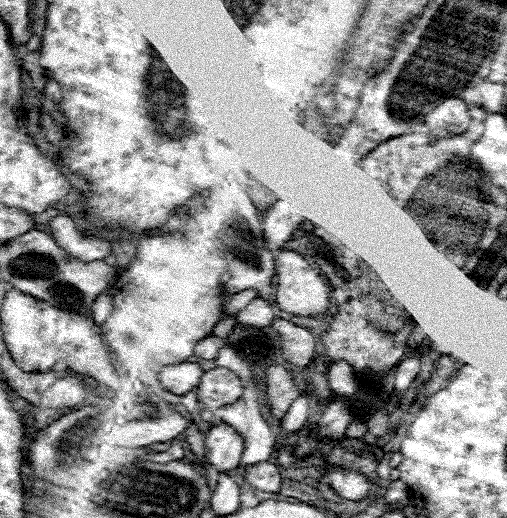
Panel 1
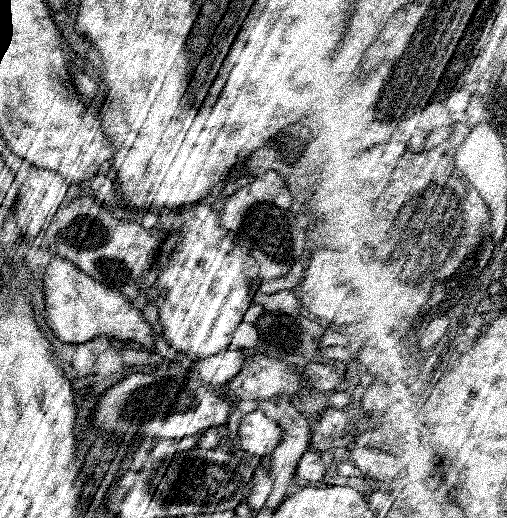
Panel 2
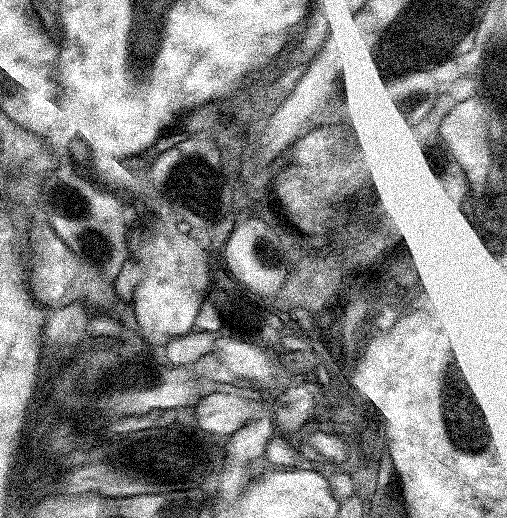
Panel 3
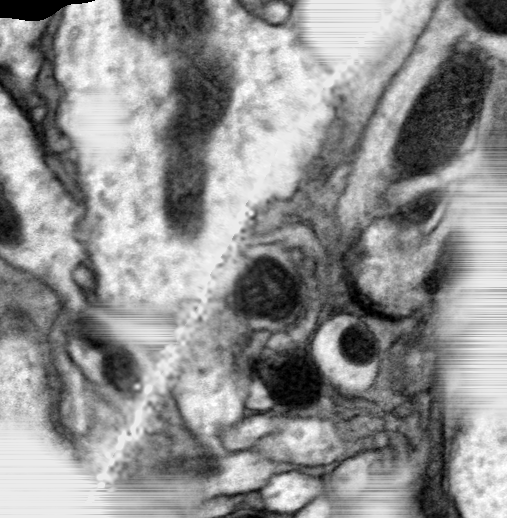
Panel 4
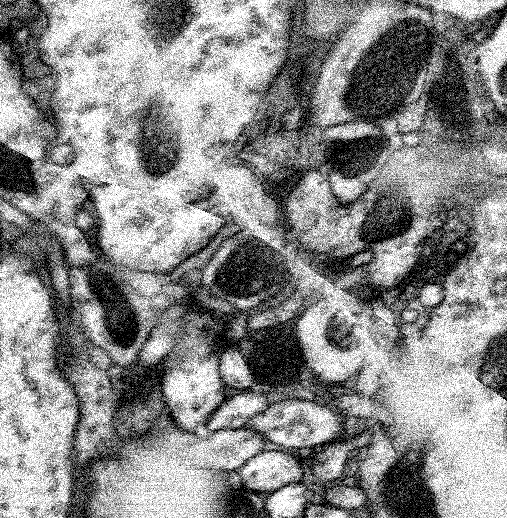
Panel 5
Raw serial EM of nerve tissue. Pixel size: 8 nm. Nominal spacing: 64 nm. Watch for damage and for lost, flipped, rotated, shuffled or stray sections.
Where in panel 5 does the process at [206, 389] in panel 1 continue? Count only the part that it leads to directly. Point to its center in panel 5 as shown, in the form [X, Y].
[291, 424]

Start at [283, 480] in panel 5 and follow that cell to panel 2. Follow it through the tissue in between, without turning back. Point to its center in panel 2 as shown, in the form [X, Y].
[259, 434]

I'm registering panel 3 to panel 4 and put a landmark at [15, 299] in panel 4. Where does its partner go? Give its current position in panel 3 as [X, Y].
[9, 159]

